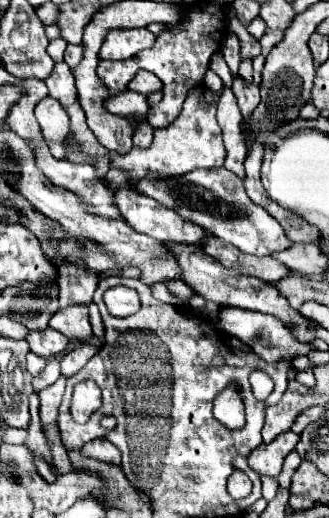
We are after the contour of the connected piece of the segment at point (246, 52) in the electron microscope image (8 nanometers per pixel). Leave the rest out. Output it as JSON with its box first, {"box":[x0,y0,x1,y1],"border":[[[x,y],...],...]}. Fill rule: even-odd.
{"box":[228,18,260,60],"border":[[[230,18],[228,20],[228,30],[234,32],[238,36],[238,40],[240,40],[240,58],[242,60],[252,60],[254,56],[260,54],[260,42],[248,34],[246,26],[242,26],[240,20]]]}

